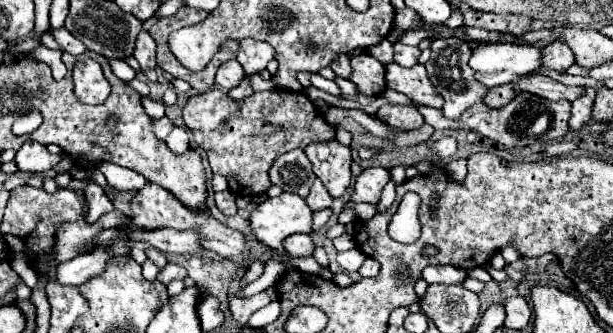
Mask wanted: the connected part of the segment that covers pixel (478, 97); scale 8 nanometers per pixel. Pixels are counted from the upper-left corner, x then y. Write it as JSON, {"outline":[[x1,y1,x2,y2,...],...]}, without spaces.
{"outline":[[459,37,435,39,431,45,431,59,425,63,431,83,445,97,443,113,449,119,459,119,469,107,473,107,475,103,483,103,485,95,491,91,489,87,481,87,481,83,473,79,473,71,469,67,469,55,471,55,471,45]]}

